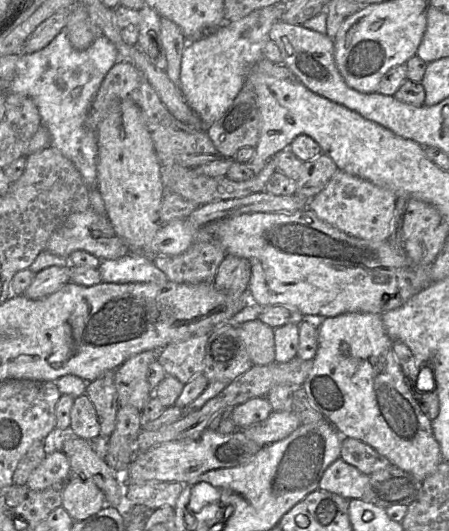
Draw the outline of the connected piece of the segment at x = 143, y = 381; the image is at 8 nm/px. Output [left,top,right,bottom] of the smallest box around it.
[114,350,160,411]

